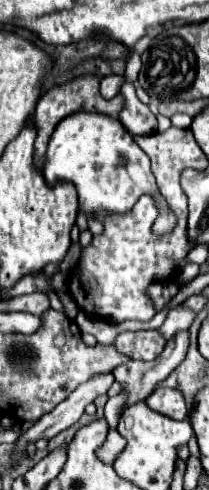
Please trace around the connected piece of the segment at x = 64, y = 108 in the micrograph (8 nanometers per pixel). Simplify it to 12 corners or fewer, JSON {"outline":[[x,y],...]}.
{"outline":[[84,75],[48,89],[36,105],[36,159],[54,127],[76,111],[118,115],[120,97],[106,101],[100,77]]}

